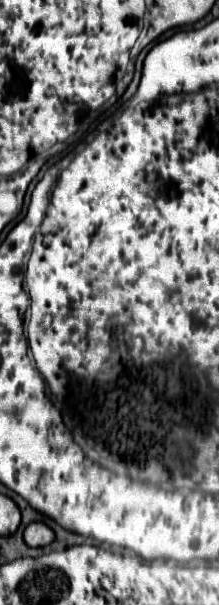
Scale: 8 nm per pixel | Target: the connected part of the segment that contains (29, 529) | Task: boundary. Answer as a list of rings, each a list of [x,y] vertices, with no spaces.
[[[32,522],[26,526],[24,530],[24,542],[32,548],[38,548],[38,546],[48,546],[52,544],[56,538],[56,534],[42,522]]]

